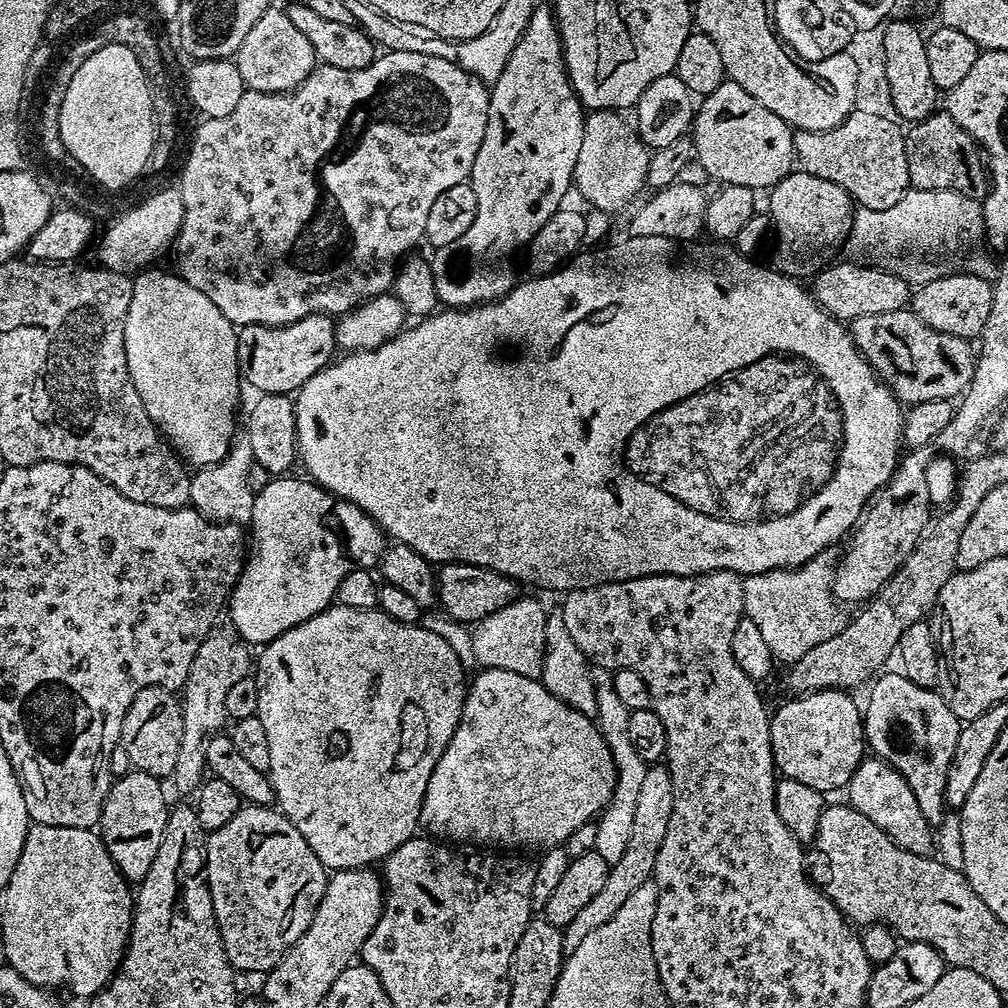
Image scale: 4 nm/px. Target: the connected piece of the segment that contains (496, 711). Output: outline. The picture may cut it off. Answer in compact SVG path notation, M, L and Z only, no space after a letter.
M486 668L480 671L477 671L476 677L471 677L470 683L467 685L465 694L464 694L464 705L462 706L462 714L460 715L460 721L458 726L454 730L454 738L450 738L450 742L446 746L446 750L442 754L442 758L438 758L438 766L434 766L434 774L430 774L430 782L426 786L426 794L424 795L424 801L422 802L422 810L420 811L420 824L422 825L423 831L424 828L429 837L439 838L441 841L448 842L451 841L451 836L456 840L465 840L465 845L468 846L480 846L476 844L508 844L513 840L516 844L537 844L540 847L540 850L547 850L549 848L554 848L560 845L563 845L570 838L570 834L574 834L578 830L578 826L583 824L595 821L597 817L603 813L604 809L607 808L608 804L612 800L612 792L615 790L616 784L616 770L615 764L611 758L611 752L608 749L608 745L603 740L600 735L600 730L597 728L597 725L593 723L591 719L585 713L574 710L570 705L563 704L557 696L554 696L547 692L543 686L543 683L539 679L531 680L526 678L522 674L514 674L512 670L498 670L497 668Z

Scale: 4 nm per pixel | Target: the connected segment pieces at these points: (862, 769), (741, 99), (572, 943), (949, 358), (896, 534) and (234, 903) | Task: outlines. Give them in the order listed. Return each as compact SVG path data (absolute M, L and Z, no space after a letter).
M877 756L861 760L848 783L846 795L849 805L874 822L896 845L919 856L932 856L935 853L932 825L922 818L922 810L909 783L888 761Z
M725 79L708 96L699 101L694 112L694 123L690 129L690 137L695 145L695 157L702 162L713 181L720 180L721 185L733 184L734 186L746 186L753 190L771 189L773 184L793 171L794 153L792 151L793 129L774 110L766 110L758 98L746 94L742 86L738 86L733 80Z
M657 762L648 766L643 777L643 783L636 799L630 839L626 842L626 850L622 858L618 858L609 867L608 881L603 890L595 898L590 898L590 903L582 906L582 911L574 917L574 922L570 922L562 930L565 953L578 950L586 934L598 930L598 926L608 922L618 912L622 902L626 902L626 898L630 898L630 894L634 894L634 890L642 886L642 882L653 879L658 850L662 850L662 838L666 838L666 826L670 822L670 814L674 814L674 782L670 778L667 767Z
M911 310L863 316L851 321L850 331L856 349L901 405L951 401L972 383L977 358L973 345L957 336L930 330Z
M901 459L892 479L880 489L870 507L863 513L858 527L851 533L852 545L837 562L836 573L830 576L832 595L837 601L845 605L863 605L891 580L893 574L903 566L904 559L914 550L924 529L928 527L933 515L933 496L934 488L931 483L926 485L920 494L908 496L908 463Z
M245 803L218 831L206 840L204 874L208 877L210 898L214 902L214 918L222 934L222 946L237 973L272 971L280 959L302 938L310 926L322 894L328 885L329 873L324 863L310 850L306 838L298 834L288 817L272 806Z

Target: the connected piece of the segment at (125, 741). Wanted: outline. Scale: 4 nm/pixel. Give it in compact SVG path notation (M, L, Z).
M144 688L130 702L126 718L122 722L119 747L128 755L129 765L137 772L145 772L157 778L171 777L178 762L178 749L182 747L184 719L181 701L175 691L166 688Z

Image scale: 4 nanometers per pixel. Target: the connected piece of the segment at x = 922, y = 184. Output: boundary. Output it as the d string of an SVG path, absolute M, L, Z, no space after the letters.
M937 110L932 115L927 116L925 120L917 120L907 129L904 145L906 146L906 170L910 170L910 178L908 179L909 185L918 190L938 190L939 192L957 192L963 196L971 196L973 198L980 198L989 191L990 176L986 171L986 160L982 155L981 149L978 147L975 140L972 139L970 134L966 134L966 130L962 130L962 126L958 126L958 122L954 122L954 118L948 116L947 111Z

